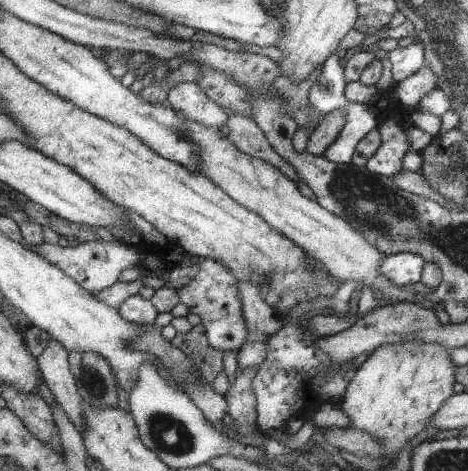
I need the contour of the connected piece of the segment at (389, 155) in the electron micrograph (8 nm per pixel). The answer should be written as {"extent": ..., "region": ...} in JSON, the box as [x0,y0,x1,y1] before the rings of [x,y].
{"extent":[364,116,408,178],"region":[[[390,116],[379,123],[378,132],[380,133],[380,146],[366,161],[364,167],[371,173],[391,178],[392,175],[402,171],[400,163],[404,153],[408,151],[407,138],[402,125]]]}

